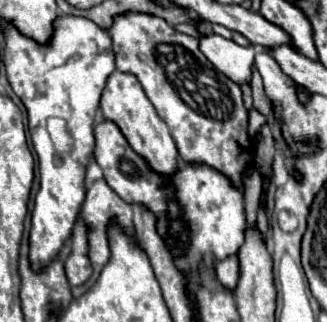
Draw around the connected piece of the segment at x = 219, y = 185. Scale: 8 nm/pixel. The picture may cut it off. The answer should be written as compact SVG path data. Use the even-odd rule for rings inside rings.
M104 120L96 126L94 158L96 158L98 166L104 170L104 180L108 182L108 186L122 200L126 200L128 204L142 204L146 210L150 210L156 216L156 228L158 228L160 236L164 238L176 268L188 280L186 294L196 294L196 290L200 288L200 284L196 282L198 266L202 264L202 260L206 256L210 256L212 262L220 262L232 254L238 254L240 246L246 240L244 234L248 228L244 192L242 192L242 188L236 188L226 174L218 172L216 168L212 168L208 164L192 162L192 164L178 166L178 170L174 174L164 178L162 174L150 170L146 160L130 148L130 144L126 142L120 128L110 120ZM170 202L178 204L178 208L180 208L178 220L182 220L188 226L188 230L182 230L182 232L186 232L184 244L180 242L182 232L172 234L172 230L170 230L170 224L172 224L172 220L168 216Z

